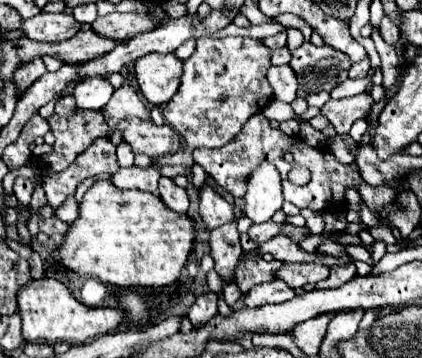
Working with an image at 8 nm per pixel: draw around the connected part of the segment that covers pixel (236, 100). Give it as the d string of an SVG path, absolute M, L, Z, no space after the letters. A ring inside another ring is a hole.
M201 37L197 41L195 53L183 61L183 75L179 91L163 107L163 117L183 139L185 147L179 153L169 153L157 157L149 167L131 165L119 169L111 183L123 189L141 189L157 193L159 167L165 165L185 165L193 167L193 151L197 147L223 147L229 143L247 123L247 119L263 111L273 99L273 89L267 81L267 69L271 67L271 53L261 43L261 39L249 37L225 37L209 39Z

